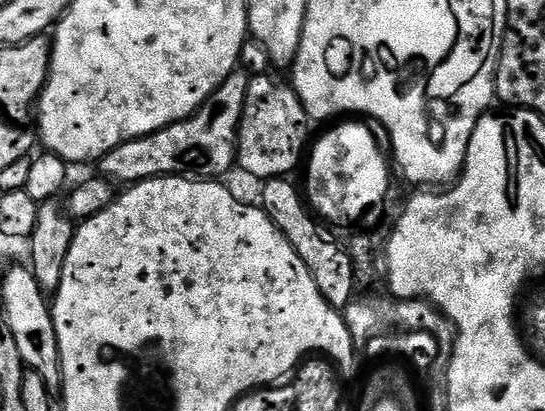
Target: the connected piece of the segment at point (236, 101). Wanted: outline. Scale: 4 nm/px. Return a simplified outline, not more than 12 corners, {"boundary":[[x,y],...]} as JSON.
{"boundary":[[236,70],[194,115],[116,146],[118,186],[225,177],[250,76]]}

